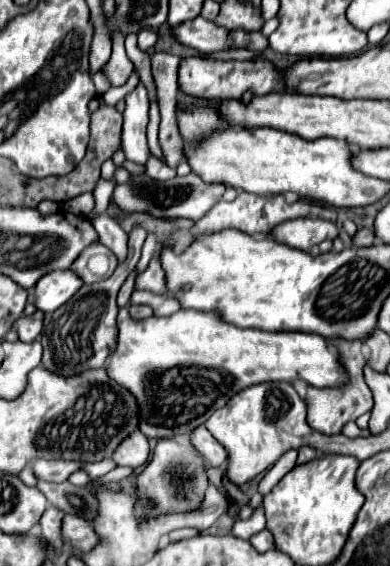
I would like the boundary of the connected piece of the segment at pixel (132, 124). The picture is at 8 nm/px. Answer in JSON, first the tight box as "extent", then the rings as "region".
{"extent":[123,82,149,164],"region":[[[139,82],[127,96],[125,96],[125,112],[123,112],[123,152],[127,160],[135,164],[145,164],[149,156],[145,128],[149,122],[149,100],[147,90]]]}

